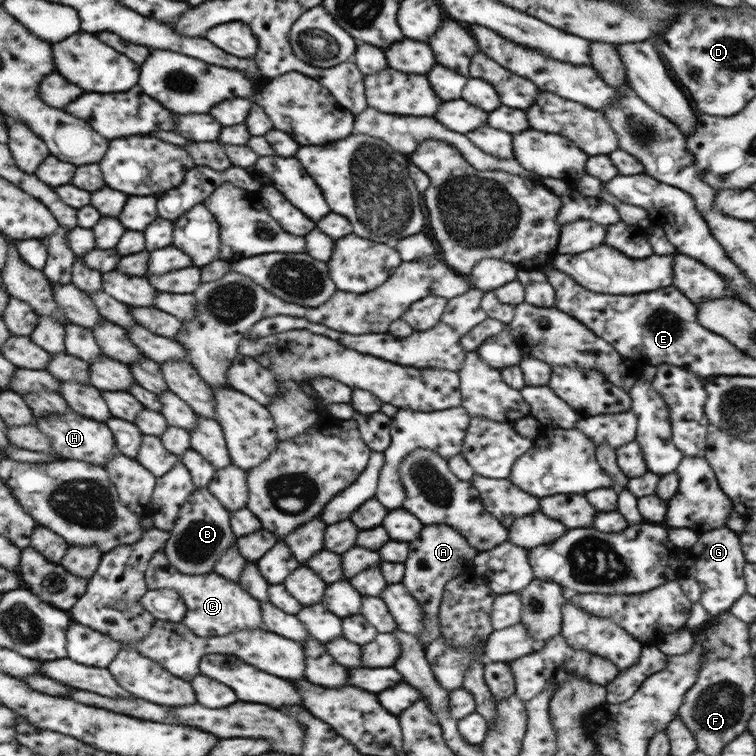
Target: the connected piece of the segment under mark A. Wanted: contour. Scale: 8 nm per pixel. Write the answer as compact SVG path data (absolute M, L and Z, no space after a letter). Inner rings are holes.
M446 524L424 525L422 532L418 533L418 538L414 538L409 546L410 554L408 560L403 563L405 573L401 583L422 607L426 630L416 637L423 648L426 648L435 638L441 636L438 614L446 583L462 574L466 565L473 561L479 551L470 546L457 530Z

